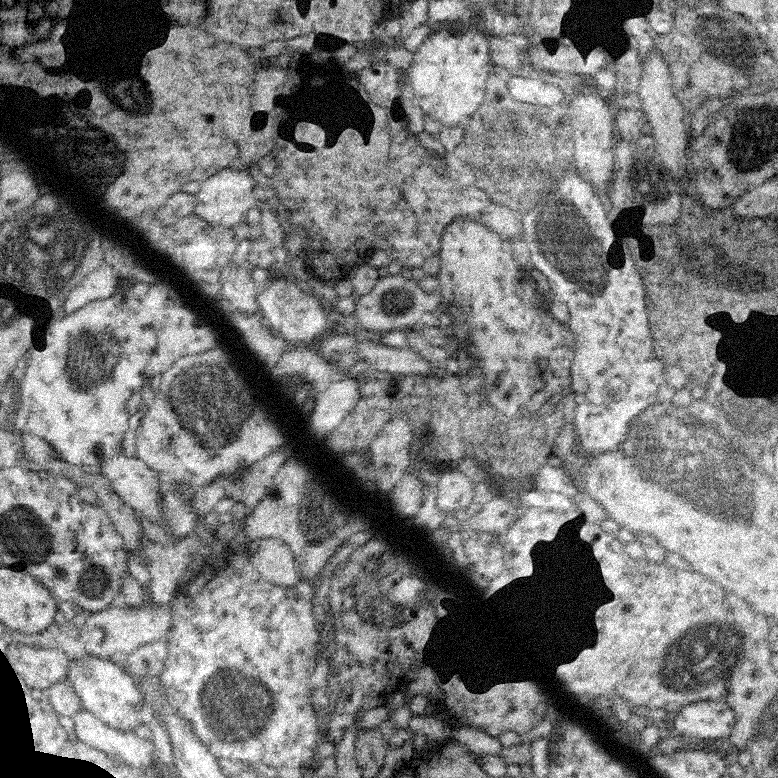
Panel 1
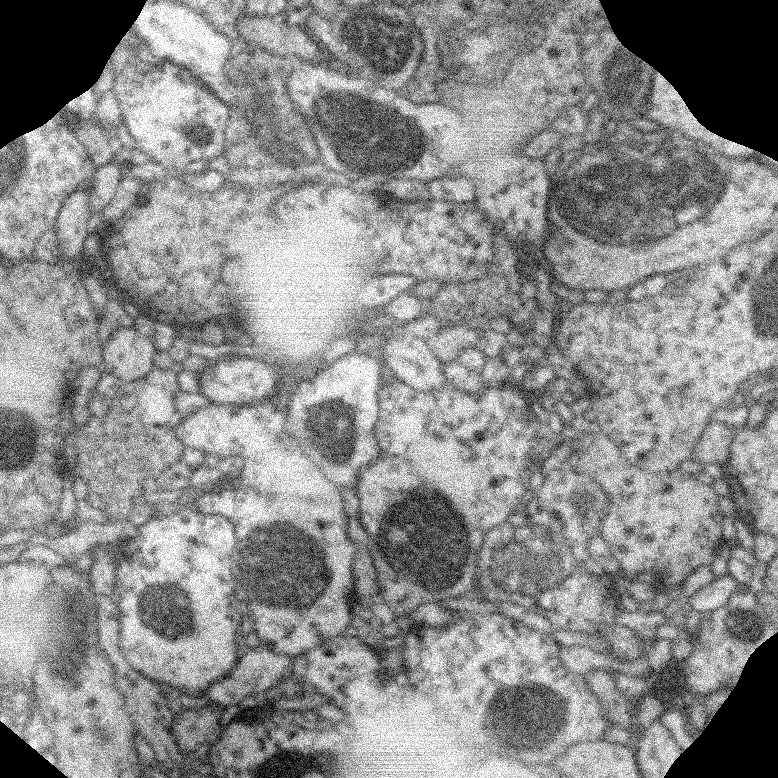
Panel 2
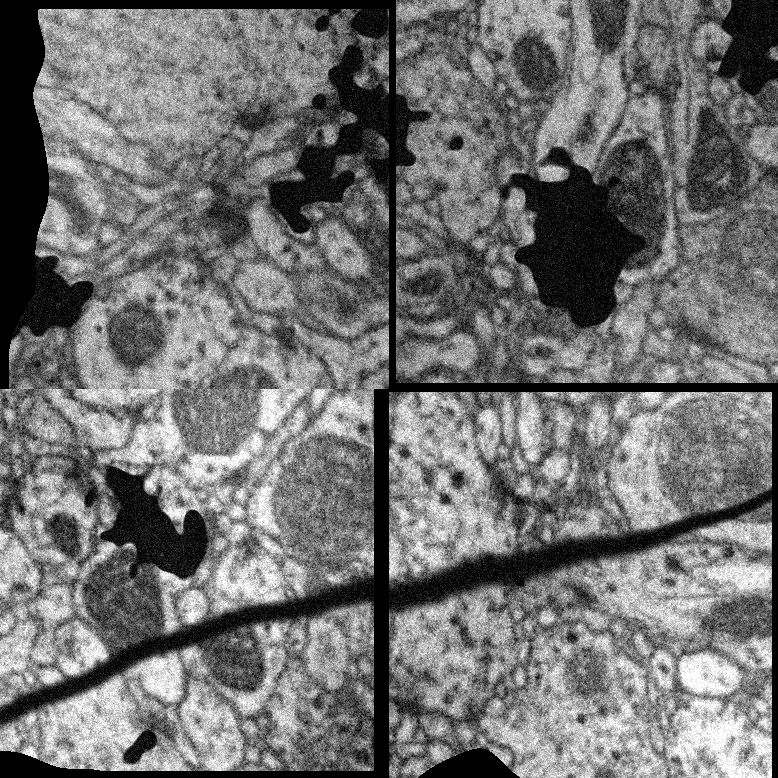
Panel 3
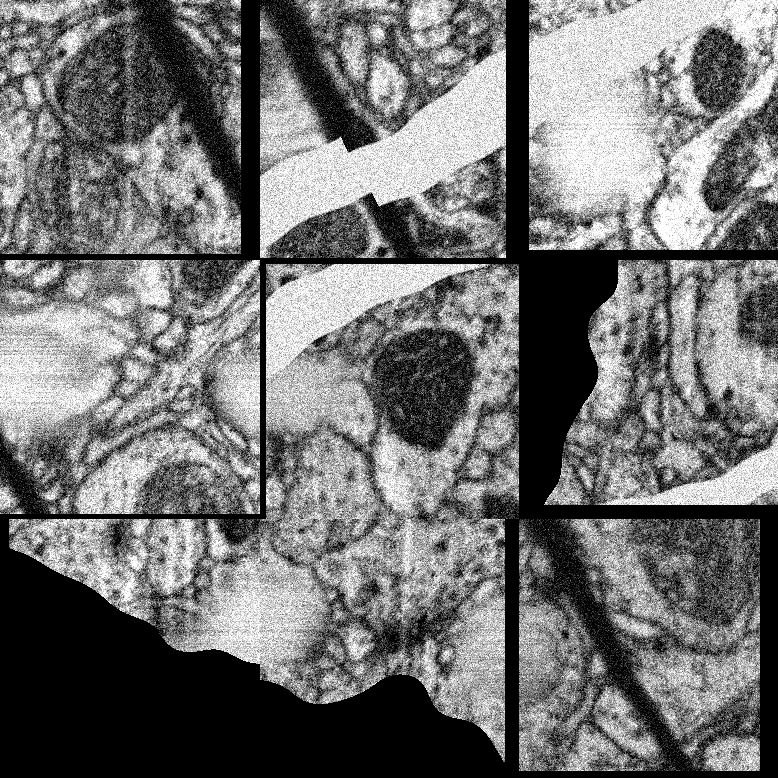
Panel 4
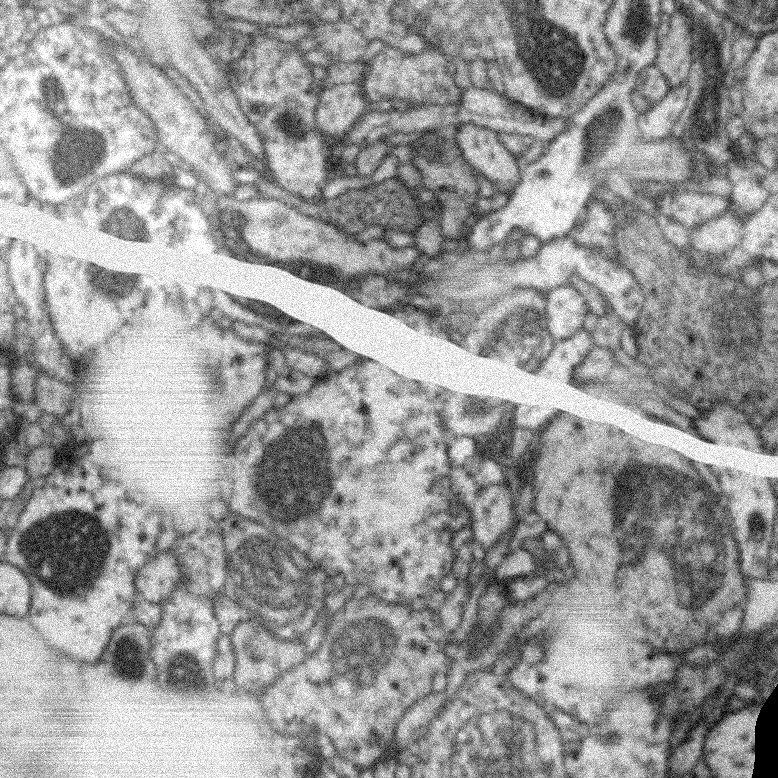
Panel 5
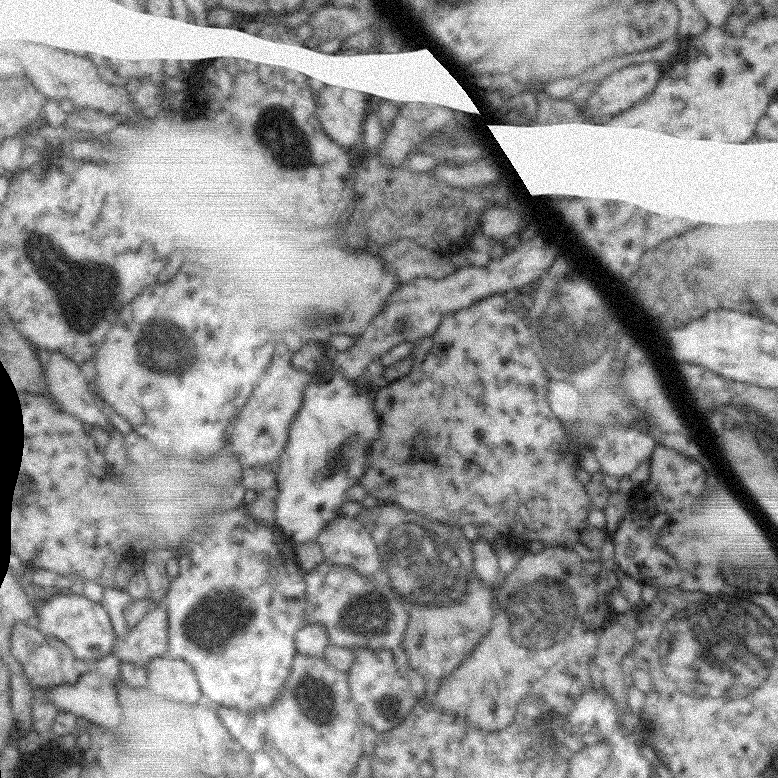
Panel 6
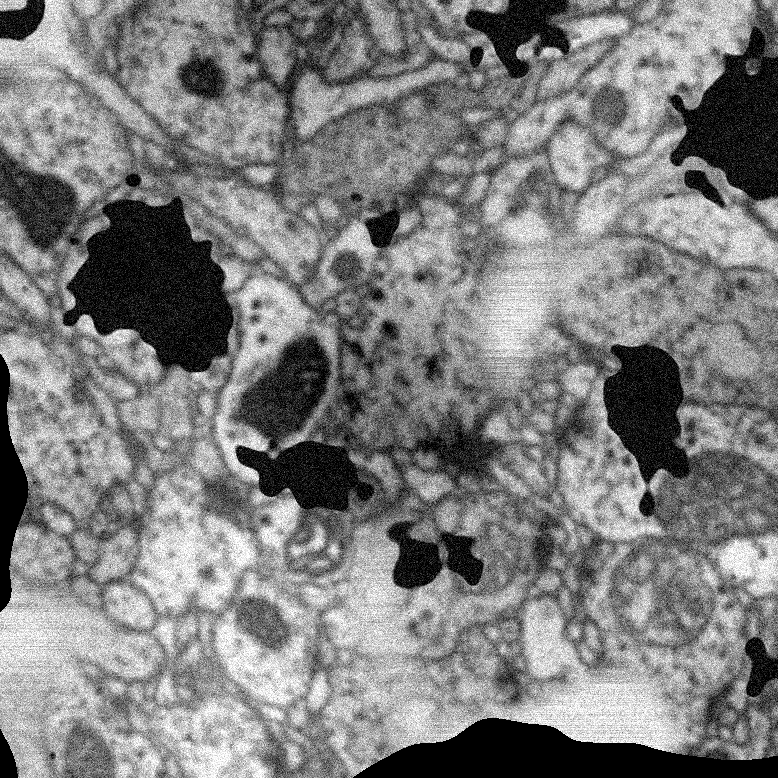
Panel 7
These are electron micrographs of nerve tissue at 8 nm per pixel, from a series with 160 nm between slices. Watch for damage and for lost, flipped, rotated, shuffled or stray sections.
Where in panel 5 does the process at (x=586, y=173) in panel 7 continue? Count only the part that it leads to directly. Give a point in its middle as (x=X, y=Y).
(x=565, y=309)

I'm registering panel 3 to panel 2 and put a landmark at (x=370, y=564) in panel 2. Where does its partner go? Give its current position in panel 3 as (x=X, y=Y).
(x=265, y=477)

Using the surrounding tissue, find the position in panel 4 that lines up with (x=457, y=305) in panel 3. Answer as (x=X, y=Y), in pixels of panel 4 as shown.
(x=229, y=9)

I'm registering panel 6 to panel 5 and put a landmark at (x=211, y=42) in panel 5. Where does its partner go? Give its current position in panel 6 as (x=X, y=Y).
(x=183, y=118)

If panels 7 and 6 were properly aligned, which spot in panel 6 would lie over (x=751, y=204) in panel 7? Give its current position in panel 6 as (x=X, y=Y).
(x=757, y=321)

